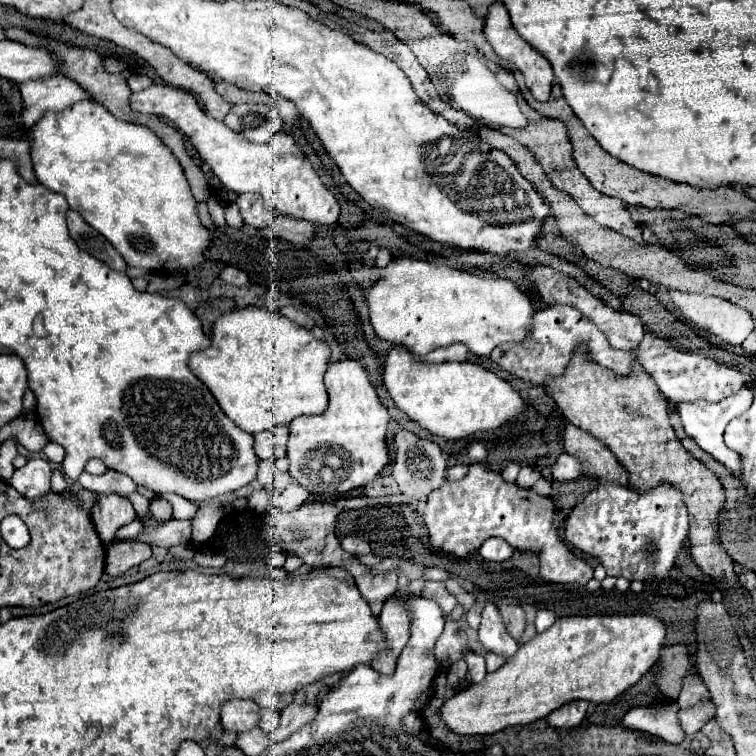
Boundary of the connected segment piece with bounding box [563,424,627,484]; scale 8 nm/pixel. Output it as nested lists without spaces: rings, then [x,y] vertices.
[[[567,424],[563,430],[565,452],[581,460],[581,472],[585,476],[595,476],[603,480],[617,480],[627,484],[627,470],[619,464],[613,452],[601,444],[593,434],[583,432],[579,426]]]

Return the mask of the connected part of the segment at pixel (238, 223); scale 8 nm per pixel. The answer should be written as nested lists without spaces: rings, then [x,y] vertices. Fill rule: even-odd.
[[[235,202],[225,206],[225,220],[227,220],[229,226],[235,226],[235,228],[243,226],[243,220],[241,220],[241,214],[239,214],[239,206]]]

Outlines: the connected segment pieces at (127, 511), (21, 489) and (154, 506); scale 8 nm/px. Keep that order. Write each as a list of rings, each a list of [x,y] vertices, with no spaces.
[[[99,494],[99,504],[93,508],[93,522],[103,544],[117,540],[117,530],[133,522],[135,510],[133,504],[117,494]]]
[[[31,458],[23,468],[13,472],[9,482],[19,494],[37,500],[51,490],[51,466],[41,458]]]
[[[154,497],[150,500],[148,515],[157,522],[166,522],[171,518],[171,504],[166,499]]]

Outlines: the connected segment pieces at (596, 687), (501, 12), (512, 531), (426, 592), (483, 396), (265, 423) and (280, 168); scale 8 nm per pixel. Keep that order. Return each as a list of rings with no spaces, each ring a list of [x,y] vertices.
[[[613,614],[613,616],[567,616],[537,634],[499,670],[487,674],[479,684],[455,692],[439,710],[441,720],[455,734],[495,734],[507,726],[521,726],[545,718],[571,700],[611,702],[615,696],[637,684],[657,662],[667,636],[665,624],[649,614]]]
[[[493,2],[489,6],[489,12],[485,16],[485,28],[483,28],[483,34],[487,38],[487,42],[493,46],[493,50],[497,52],[497,56],[505,58],[507,62],[515,64],[517,70],[521,70],[521,74],[525,76],[525,84],[527,88],[531,90],[533,98],[539,100],[539,102],[545,102],[549,98],[549,90],[553,86],[553,70],[551,70],[551,64],[547,58],[543,58],[535,48],[531,48],[527,42],[523,42],[519,38],[519,34],[515,32],[511,20],[509,20],[509,14],[505,10],[505,6],[501,2]]]
[[[471,464],[459,482],[445,482],[427,496],[423,518],[429,530],[431,546],[467,556],[479,550],[483,540],[491,536],[503,538],[515,550],[537,552],[541,560],[541,578],[555,584],[587,584],[593,578],[593,566],[575,556],[561,540],[555,528],[555,504],[549,496],[539,496],[531,488],[505,482],[499,472],[487,470],[483,464]]]
[[[425,582],[425,588],[423,588],[421,596],[433,600],[445,614],[449,614],[457,606],[457,600],[445,590],[443,582]]]
[[[393,346],[383,366],[383,382],[395,404],[421,428],[447,440],[465,438],[475,432],[495,430],[515,420],[525,408],[523,398],[509,382],[473,362],[421,362],[405,346]]]
[[[245,306],[223,312],[211,328],[211,346],[189,356],[189,370],[209,388],[225,416],[249,434],[281,424],[285,426],[301,414],[323,412],[327,408],[327,392],[323,386],[323,372],[327,370],[327,364],[329,348],[323,340],[315,340],[309,330],[281,314],[259,306]]]
[[[153,84],[147,90],[131,94],[131,108],[141,114],[155,114],[169,120],[183,136],[187,136],[199,158],[227,190],[235,194],[259,192],[263,200],[283,216],[307,220],[313,224],[337,222],[339,204],[335,196],[323,186],[319,174],[299,150],[297,142],[285,132],[277,132],[267,144],[247,142],[223,122],[207,116],[189,92],[163,84]]]

